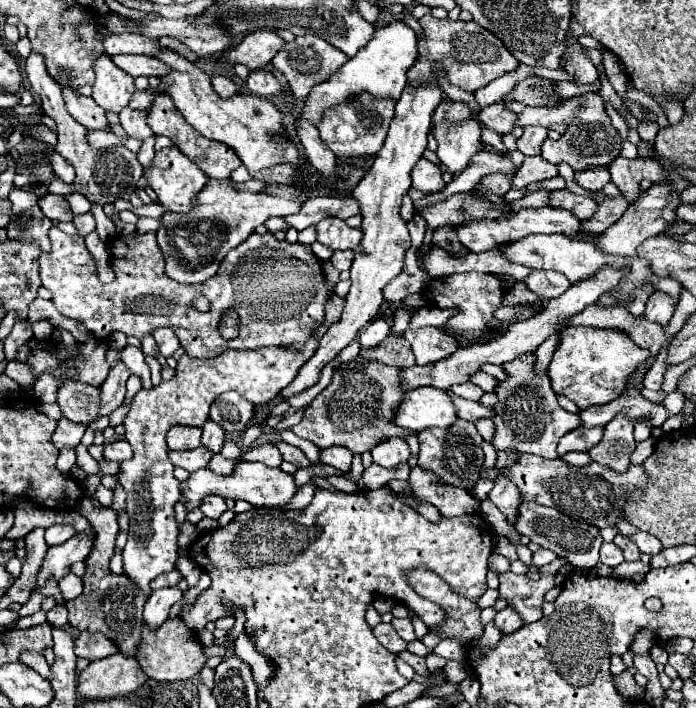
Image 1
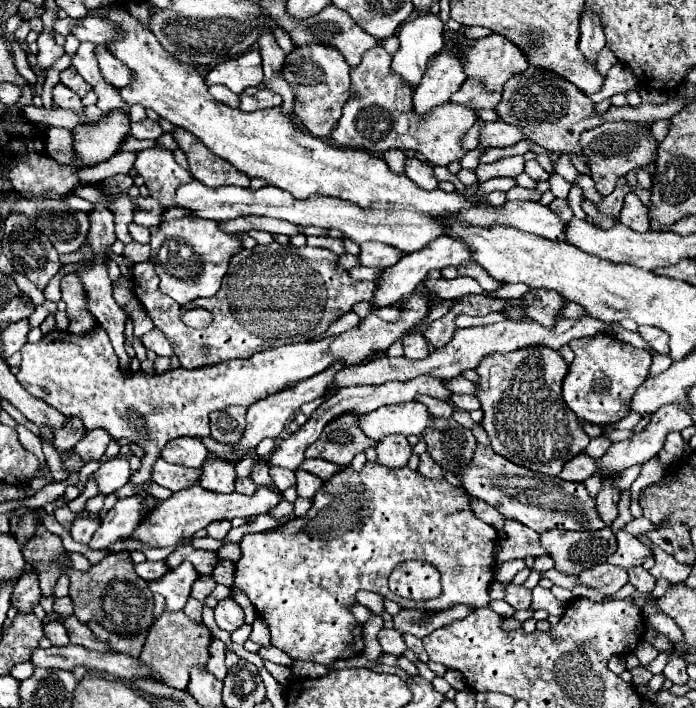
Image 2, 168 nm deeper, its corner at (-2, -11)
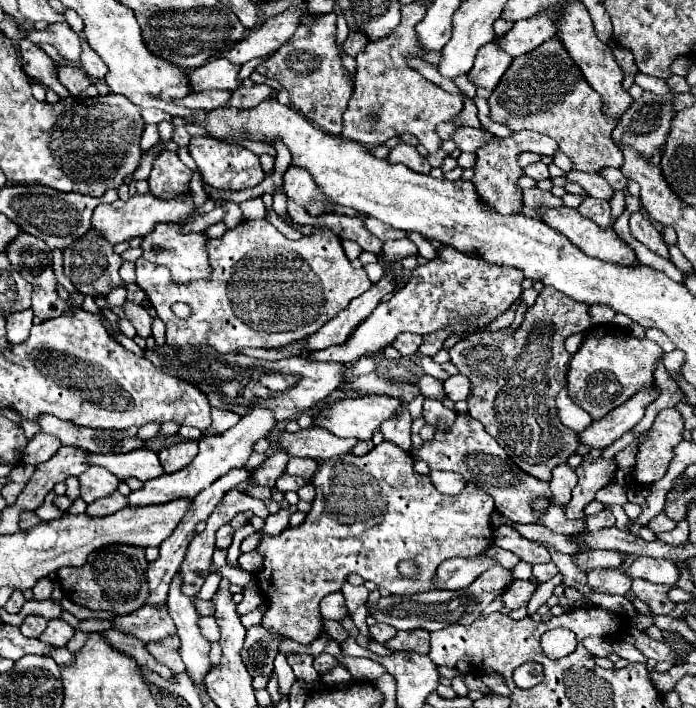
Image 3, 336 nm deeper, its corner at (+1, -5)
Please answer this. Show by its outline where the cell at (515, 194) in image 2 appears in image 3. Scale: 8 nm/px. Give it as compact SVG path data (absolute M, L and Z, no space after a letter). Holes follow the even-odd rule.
M531 188L531 190L523 190L523 204L533 208L533 210L539 210L541 206L545 206L545 208L563 206L563 200L553 196L551 192L545 192L545 190L539 190L539 188Z

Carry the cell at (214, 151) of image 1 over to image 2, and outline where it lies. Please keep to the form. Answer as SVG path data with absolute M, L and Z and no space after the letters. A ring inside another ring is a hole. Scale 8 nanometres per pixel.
M174 128L172 138L176 140L178 148L186 154L190 172L198 182L202 182L208 188L220 188L220 186L242 186L248 188L250 180L244 176L244 172L236 172L228 160L220 160L220 156L212 156L196 136L190 132L184 132L184 128Z

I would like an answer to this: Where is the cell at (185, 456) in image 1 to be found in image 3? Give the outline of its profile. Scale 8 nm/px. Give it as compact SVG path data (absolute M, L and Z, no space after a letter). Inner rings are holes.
M135 450L129 454L87 454L89 466L103 466L121 482L137 478L141 482L153 480L163 474L159 458L153 450Z

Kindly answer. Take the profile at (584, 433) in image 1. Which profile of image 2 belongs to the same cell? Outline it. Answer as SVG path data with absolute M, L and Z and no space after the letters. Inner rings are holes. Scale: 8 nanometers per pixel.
M580 452L572 460L568 460L568 464L564 464L558 478L572 480L572 482L584 482L588 476L592 476L596 472L596 466L598 466L596 458L588 456L586 452Z

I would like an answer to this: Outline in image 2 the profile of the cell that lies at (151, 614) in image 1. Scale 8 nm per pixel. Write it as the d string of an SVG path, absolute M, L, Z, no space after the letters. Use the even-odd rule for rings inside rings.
M182 562L172 572L164 574L158 580L148 580L146 584L152 592L158 592L164 596L166 612L178 612L184 608L184 604L190 596L190 586L196 578L198 578L198 572L194 570L194 566L190 562Z

